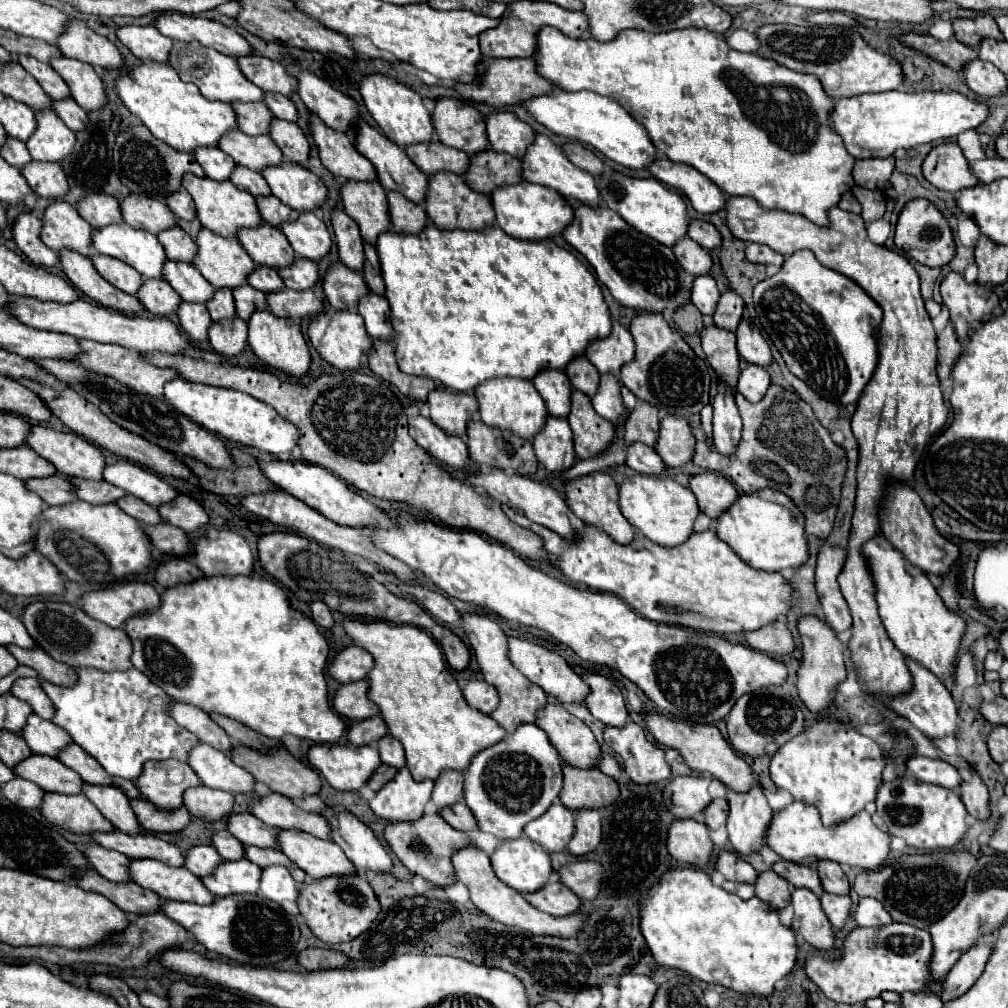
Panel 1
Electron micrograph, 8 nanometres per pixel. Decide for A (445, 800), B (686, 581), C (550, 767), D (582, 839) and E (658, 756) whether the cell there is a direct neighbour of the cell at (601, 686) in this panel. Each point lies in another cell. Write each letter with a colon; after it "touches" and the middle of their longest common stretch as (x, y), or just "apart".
A: apart
B: apart
C: apart
D: apart
E: touches (617, 726)

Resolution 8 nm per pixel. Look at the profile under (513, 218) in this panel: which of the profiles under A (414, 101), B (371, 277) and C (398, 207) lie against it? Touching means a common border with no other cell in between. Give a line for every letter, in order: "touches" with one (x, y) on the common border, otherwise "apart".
A: apart
B: apart
C: apart

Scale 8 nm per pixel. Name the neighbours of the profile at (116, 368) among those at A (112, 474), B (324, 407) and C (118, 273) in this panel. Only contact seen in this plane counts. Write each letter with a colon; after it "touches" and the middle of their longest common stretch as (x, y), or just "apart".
A: apart
B: touches (159, 366)
C: apart

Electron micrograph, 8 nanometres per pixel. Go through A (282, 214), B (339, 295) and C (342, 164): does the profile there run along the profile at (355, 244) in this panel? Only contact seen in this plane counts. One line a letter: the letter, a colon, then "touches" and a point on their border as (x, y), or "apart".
A: apart
B: touches (350, 268)
C: apart

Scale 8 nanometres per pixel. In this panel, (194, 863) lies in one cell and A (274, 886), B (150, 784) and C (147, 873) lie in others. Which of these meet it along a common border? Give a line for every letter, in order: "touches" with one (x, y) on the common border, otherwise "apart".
A: apart
B: apart
C: touches (192, 872)

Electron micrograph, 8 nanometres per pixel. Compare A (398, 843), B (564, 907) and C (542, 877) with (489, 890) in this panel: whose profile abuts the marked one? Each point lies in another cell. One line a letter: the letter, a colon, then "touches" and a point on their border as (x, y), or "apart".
A: touches (452, 861)
B: touches (544, 911)
C: touches (501, 880)

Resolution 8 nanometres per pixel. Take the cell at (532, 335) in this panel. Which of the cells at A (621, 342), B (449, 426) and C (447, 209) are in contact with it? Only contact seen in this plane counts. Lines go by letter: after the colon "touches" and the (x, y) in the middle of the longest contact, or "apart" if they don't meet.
A: touches (601, 339)
B: touches (455, 391)
C: touches (460, 228)

